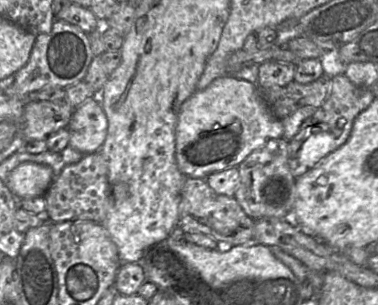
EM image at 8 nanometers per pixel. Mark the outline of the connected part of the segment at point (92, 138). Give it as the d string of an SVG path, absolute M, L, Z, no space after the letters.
M98 97L75 108L67 126L69 146L84 155L99 151L107 136L108 121Z

